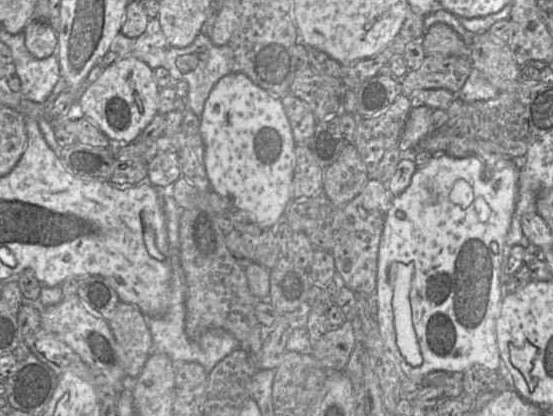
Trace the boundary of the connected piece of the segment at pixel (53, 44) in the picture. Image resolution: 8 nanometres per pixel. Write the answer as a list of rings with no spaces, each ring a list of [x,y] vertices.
[[[34,17],[27,23],[23,33],[29,52],[37,59],[45,59],[56,53],[58,36],[46,20]]]

